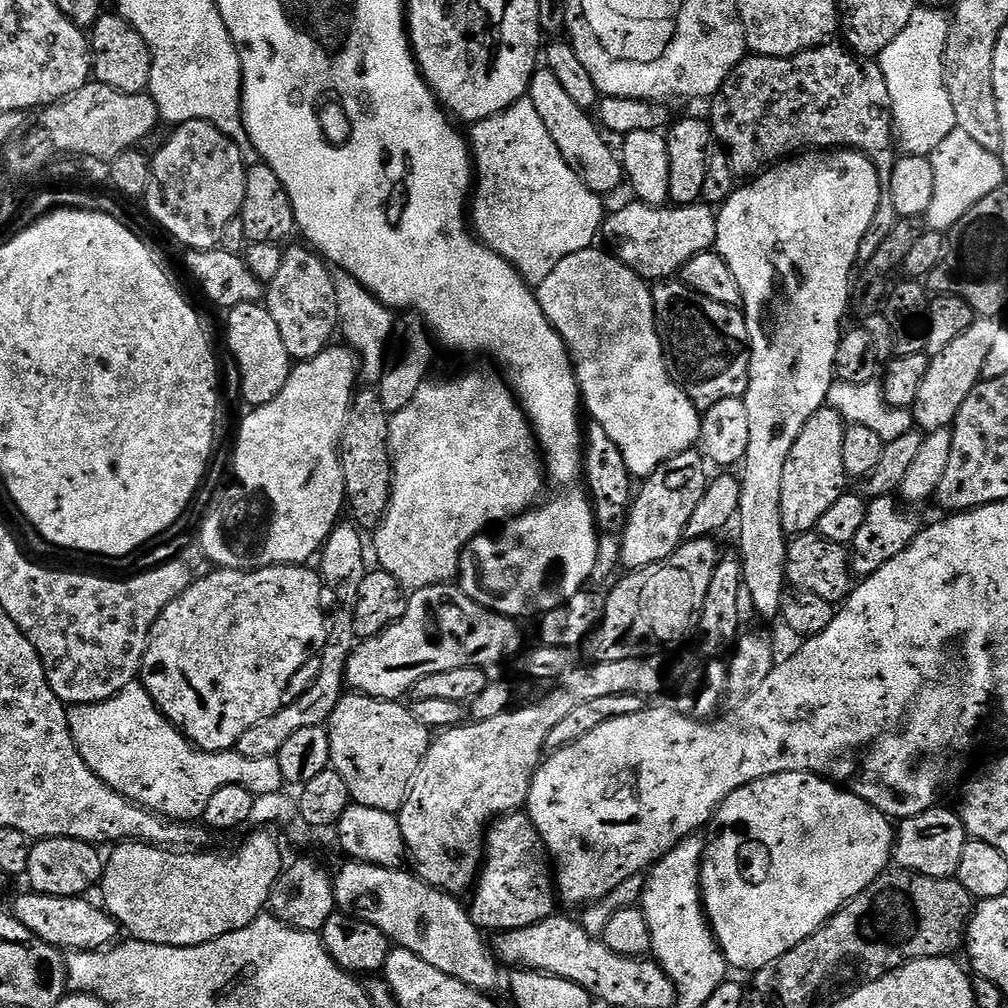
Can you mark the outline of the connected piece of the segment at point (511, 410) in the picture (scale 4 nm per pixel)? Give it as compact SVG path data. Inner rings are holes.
M468 372L441 384L429 379L418 386L408 405L391 413L388 448L392 452L392 492L370 544L376 547L379 571L390 574L406 590L451 581L460 551L474 537L487 533L491 524L500 526L521 516L541 499L546 469L532 425L507 383L496 376Z

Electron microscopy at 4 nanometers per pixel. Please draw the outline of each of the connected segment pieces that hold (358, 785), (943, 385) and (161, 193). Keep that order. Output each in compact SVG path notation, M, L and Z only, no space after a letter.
M345 694L338 706L334 706L334 714L326 725L332 759L330 768L346 782L351 803L399 813L406 802L412 779L418 774L418 766L422 766L422 758L426 758L434 736L414 718L411 707L402 705L395 700Z
M977 319L954 337L940 353L931 357L926 378L922 378L922 390L918 390L918 398L910 409L919 431L927 434L939 428L952 427L958 410L962 410L962 402L966 402L970 390L974 390L982 379L982 366L986 364L986 354L990 354L996 330L997 325L991 319Z
M191 120L185 124L177 124L171 129L168 141L162 146L162 150L158 150L156 156L151 157L152 173L150 174L150 186L148 187L148 195L146 203L148 203L148 212L177 240L180 244L185 244L185 249L197 252L198 250L210 250L220 246L220 239L226 230L230 218L240 215L242 210L242 202L246 198L246 174L248 168L242 162L242 154L238 151L238 146L230 138L226 138L226 134L222 134L222 130L218 130L218 126L214 126L205 120Z

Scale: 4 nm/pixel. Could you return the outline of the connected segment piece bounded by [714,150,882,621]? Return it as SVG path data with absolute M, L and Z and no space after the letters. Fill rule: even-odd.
M812 150L807 154L797 155L795 158L777 162L767 170L759 173L755 178L749 179L745 188L737 187L728 201L719 205L715 213L716 218L716 242L714 251L726 262L730 268L730 274L734 276L734 282L738 284L742 311L746 330L748 331L748 389L742 397L746 406L746 414L750 414L750 446L746 446L746 454L742 461L744 476L739 477L742 498L738 513L740 522L740 549L738 555L740 564L744 568L743 587L750 590L750 598L754 598L757 617L765 616L768 620L776 620L780 614L780 599L786 587L784 567L786 566L786 554L788 553L789 537L782 530L782 470L786 470L786 458L790 458L790 449L794 442L798 442L798 434L806 426L806 422L819 408L825 407L828 402L828 391L834 379L836 371L836 355L838 354L838 342L842 335L840 319L848 308L848 283L852 280L852 267L856 264L856 255L864 248L864 235L874 222L874 214L878 210L882 199L882 181L878 178L878 169L872 159L863 152L855 150Z

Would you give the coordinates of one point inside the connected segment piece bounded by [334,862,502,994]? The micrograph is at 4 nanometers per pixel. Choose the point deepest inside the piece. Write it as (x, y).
(431, 923)

